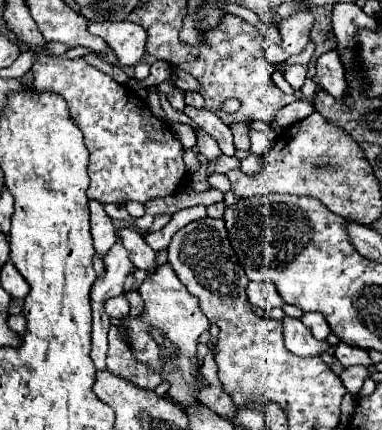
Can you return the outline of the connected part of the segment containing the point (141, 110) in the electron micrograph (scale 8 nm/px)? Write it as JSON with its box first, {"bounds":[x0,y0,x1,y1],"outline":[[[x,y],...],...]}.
{"bounds":[32,53,186,205],"outline":[[[40,53],[32,71],[34,89],[38,93],[48,91],[64,97],[72,121],[84,133],[90,151],[88,199],[118,205],[128,201],[146,203],[148,199],[174,195],[176,187],[180,189],[186,175],[182,161],[184,147],[174,133],[150,113],[148,105],[144,105],[140,97],[102,71],[90,67],[84,59]]]}

